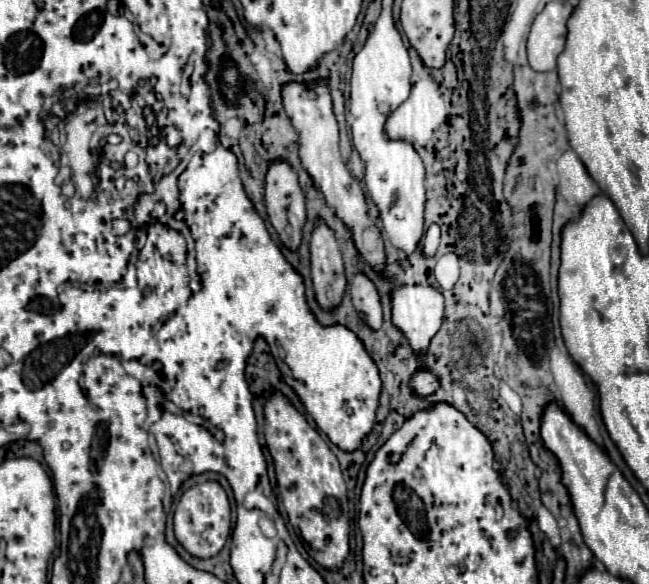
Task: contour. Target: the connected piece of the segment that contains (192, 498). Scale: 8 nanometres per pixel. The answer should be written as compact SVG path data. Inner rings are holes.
M206 481L184 491L174 513L174 533L188 553L192 553L198 559L214 557L224 547L230 531L232 531L230 501L220 483Z

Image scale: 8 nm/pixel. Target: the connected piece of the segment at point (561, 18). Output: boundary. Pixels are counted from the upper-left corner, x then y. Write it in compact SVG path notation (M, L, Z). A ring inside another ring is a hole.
M550 1L534 19L528 37L528 61L534 71L554 71L556 57L564 51L566 21L574 7L568 1Z

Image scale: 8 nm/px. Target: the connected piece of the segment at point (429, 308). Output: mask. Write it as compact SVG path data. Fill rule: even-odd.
M404 285L404 287L394 289L392 321L408 337L408 341L416 353L422 353L430 345L430 339L436 335L436 331L442 325L442 317L444 317L444 297L438 289L434 289L430 285L412 285L412 287Z

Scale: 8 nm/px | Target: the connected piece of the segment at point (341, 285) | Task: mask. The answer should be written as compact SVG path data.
M316 219L312 239L310 239L310 261L312 261L312 283L316 291L316 299L324 309L336 307L342 301L346 289L344 263L342 253L336 241L334 231L324 223L324 219Z

